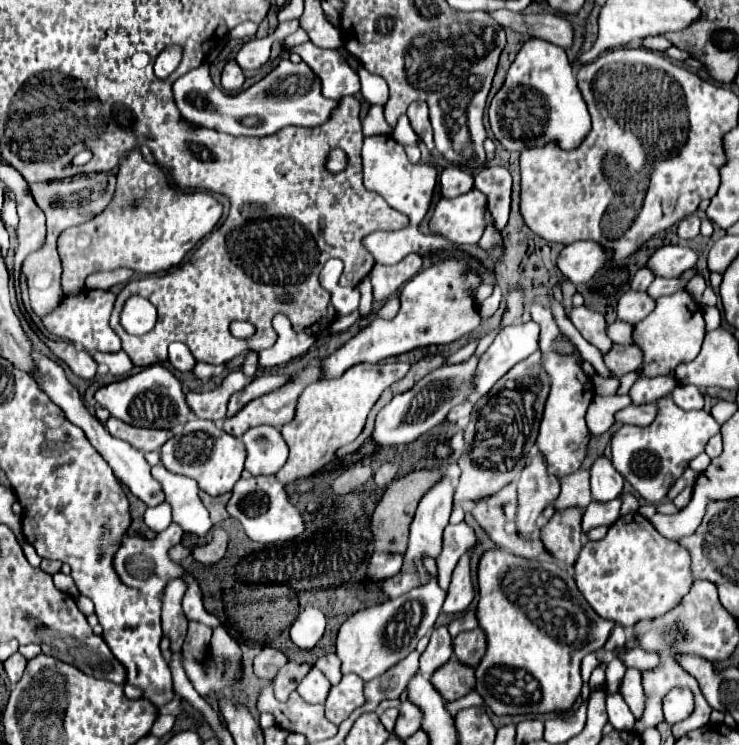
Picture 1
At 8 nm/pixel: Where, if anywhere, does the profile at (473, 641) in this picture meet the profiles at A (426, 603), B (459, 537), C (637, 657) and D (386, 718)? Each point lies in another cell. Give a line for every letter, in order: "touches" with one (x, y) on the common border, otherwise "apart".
A: apart
B: apart
C: apart
D: apart

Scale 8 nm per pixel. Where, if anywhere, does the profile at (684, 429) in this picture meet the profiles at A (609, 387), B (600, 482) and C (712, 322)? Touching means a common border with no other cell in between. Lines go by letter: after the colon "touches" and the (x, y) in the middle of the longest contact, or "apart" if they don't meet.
A: apart
B: touches (617, 470)
C: apart

